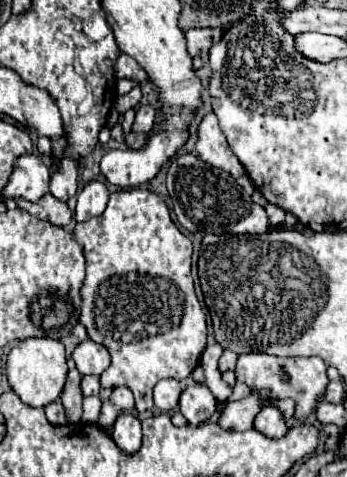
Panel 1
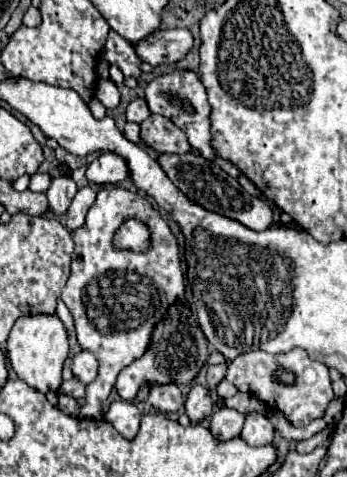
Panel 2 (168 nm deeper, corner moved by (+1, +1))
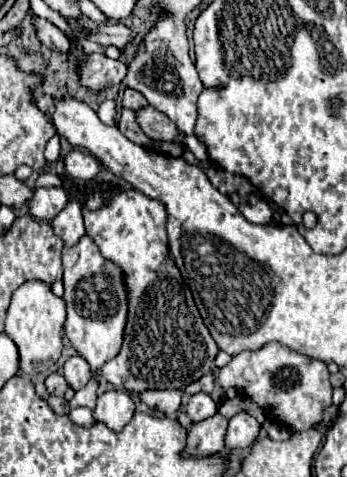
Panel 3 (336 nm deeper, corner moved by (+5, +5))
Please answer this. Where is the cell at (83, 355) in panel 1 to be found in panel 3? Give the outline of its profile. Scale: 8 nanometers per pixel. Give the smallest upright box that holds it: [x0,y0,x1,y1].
[63,354,91,390]

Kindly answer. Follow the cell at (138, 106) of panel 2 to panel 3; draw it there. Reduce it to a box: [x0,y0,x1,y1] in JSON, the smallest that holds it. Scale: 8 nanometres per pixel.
[123,88,147,112]

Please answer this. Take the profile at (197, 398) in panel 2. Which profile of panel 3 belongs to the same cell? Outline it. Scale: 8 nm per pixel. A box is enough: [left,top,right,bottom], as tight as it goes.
[185,392,217,422]

